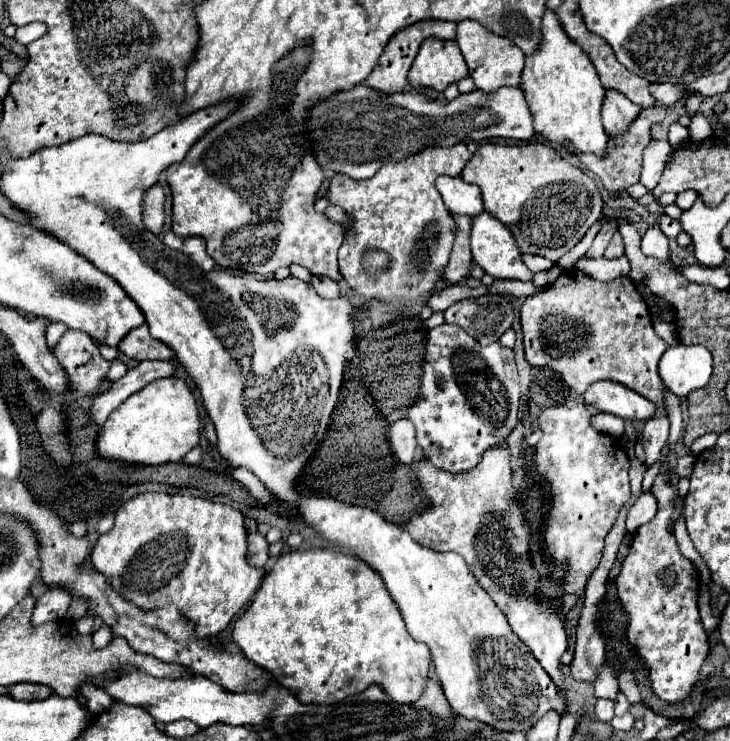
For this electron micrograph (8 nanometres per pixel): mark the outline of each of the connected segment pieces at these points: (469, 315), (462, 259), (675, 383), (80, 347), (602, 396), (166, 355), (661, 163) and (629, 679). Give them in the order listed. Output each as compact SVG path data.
M482 295L478 299L462 299L444 311L446 323L460 325L480 345L490 345L512 327L514 309L502 295Z
M452 215L454 223L456 223L456 231L454 231L454 243L452 243L452 253L450 259L442 271L442 281L458 285L464 283L468 273L470 273L470 263L472 263L472 255L470 255L470 217L468 215Z
M702 345L668 347L658 363L662 383L678 397L704 387L710 381L712 355Z
M68 331L52 349L62 367L68 373L70 387L82 393L96 393L100 383L106 379L110 361L102 359L98 347L84 331Z
M616 381L592 383L584 393L584 403L596 411L612 413L626 421L646 421L656 413L652 401Z
M146 323L136 327L136 329L132 329L118 343L118 349L124 355L128 355L128 357L132 357L136 361L146 361L146 359L154 361L154 359L170 359L170 357L174 357L172 349L168 349L164 343L160 343L160 341L150 337Z
M656 137L650 139L648 147L644 149L644 157L642 157L642 177L640 177L640 183L652 191L660 177L662 177L662 171L668 163L668 157L672 155L672 147L670 143L660 143Z
M630 671L620 673L618 681L620 681L620 691L630 699L630 703L638 703L638 701L642 701L640 689L638 689L638 685L636 685L636 681L634 681L634 673L630 673Z

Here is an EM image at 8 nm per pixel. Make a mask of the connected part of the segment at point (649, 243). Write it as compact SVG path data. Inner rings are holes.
M658 221L652 227L648 227L648 231L644 233L644 237L642 237L642 251L648 257L658 259L660 263L672 263L670 249L668 249L668 237L662 233Z

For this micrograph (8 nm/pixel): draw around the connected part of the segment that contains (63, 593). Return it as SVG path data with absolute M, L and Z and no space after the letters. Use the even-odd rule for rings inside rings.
M50 587L50 589L36 601L34 615L32 615L32 623L34 623L34 625L42 625L42 623L46 623L46 621L65 619L70 603L72 603L72 595L70 595L68 589Z

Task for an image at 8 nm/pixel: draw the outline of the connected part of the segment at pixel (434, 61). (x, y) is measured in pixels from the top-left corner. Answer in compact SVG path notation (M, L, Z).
M428 37L420 45L420 51L410 67L408 81L414 87L432 87L444 91L448 83L462 79L468 73L466 61L456 45L456 41L444 41L438 37Z

